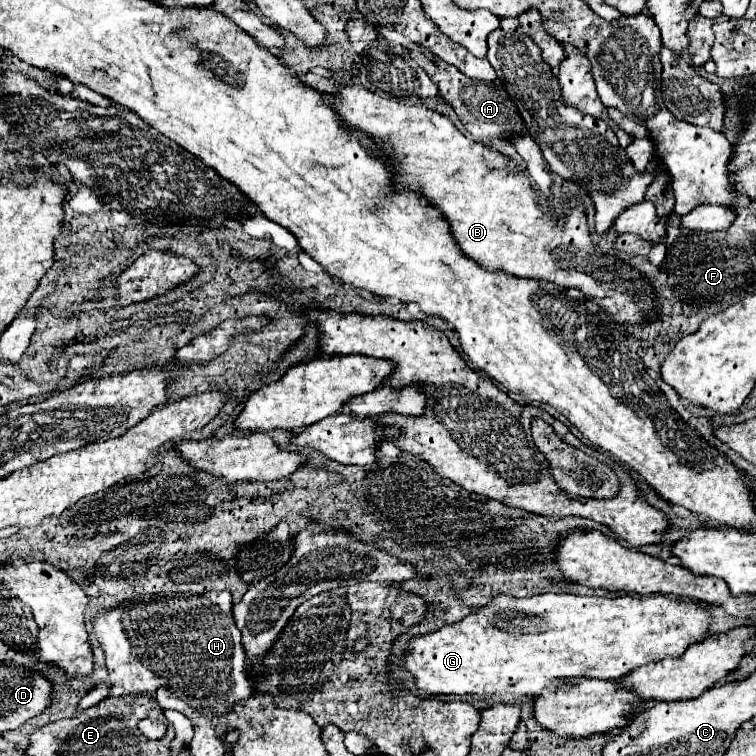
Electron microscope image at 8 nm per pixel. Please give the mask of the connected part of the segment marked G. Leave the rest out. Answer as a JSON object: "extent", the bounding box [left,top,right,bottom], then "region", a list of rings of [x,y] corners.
{"extent":[400,593,708,699],"region":[[[498,593],[490,603],[478,607],[462,621],[446,625],[428,635],[412,637],[402,653],[400,669],[412,673],[418,691],[428,695],[474,695],[480,699],[510,695],[510,697],[534,697],[546,685],[556,679],[620,679],[632,669],[660,661],[666,657],[680,657],[690,643],[704,639],[708,631],[708,615],[690,599],[672,599],[665,595],[624,595],[616,599],[608,597],[584,597],[568,593],[544,593],[534,597],[512,597]]]}

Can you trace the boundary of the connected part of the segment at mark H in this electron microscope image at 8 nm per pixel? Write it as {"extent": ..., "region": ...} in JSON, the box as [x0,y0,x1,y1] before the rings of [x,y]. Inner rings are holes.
{"extent":[94,591,254,717],"region":[[[208,591],[200,595],[142,595],[118,605],[114,611],[96,615],[94,631],[104,651],[112,685],[122,687],[124,695],[152,695],[158,687],[168,687],[194,709],[202,709],[208,717],[224,715],[234,703],[250,699],[254,687],[246,675],[246,653],[240,643],[240,629],[236,627],[232,607],[230,591]]]}

